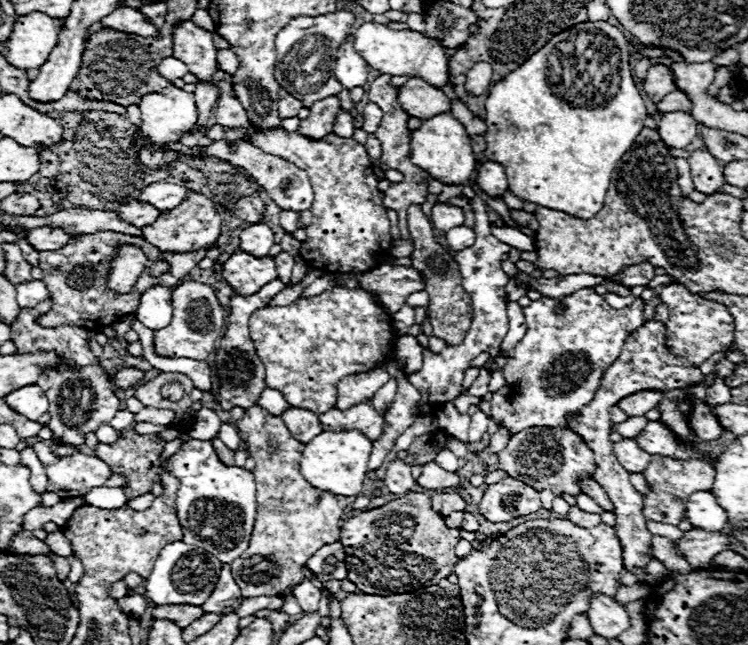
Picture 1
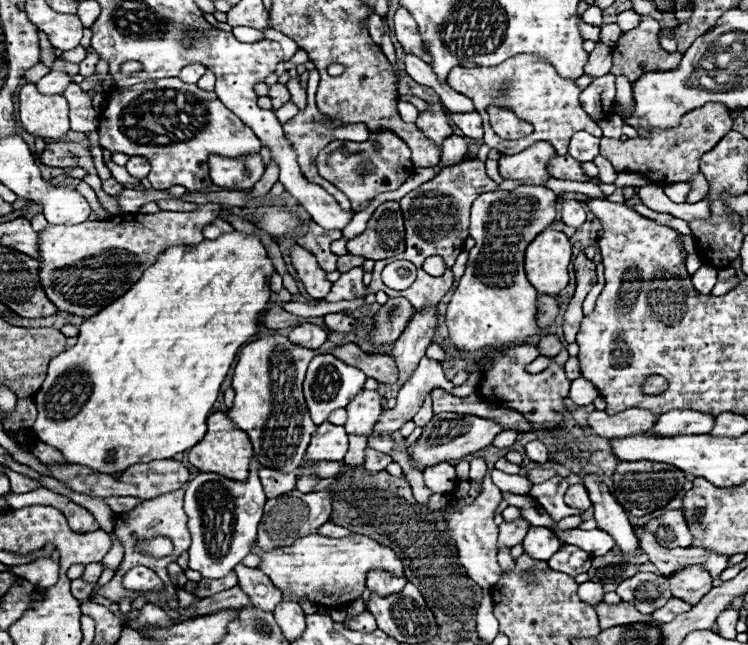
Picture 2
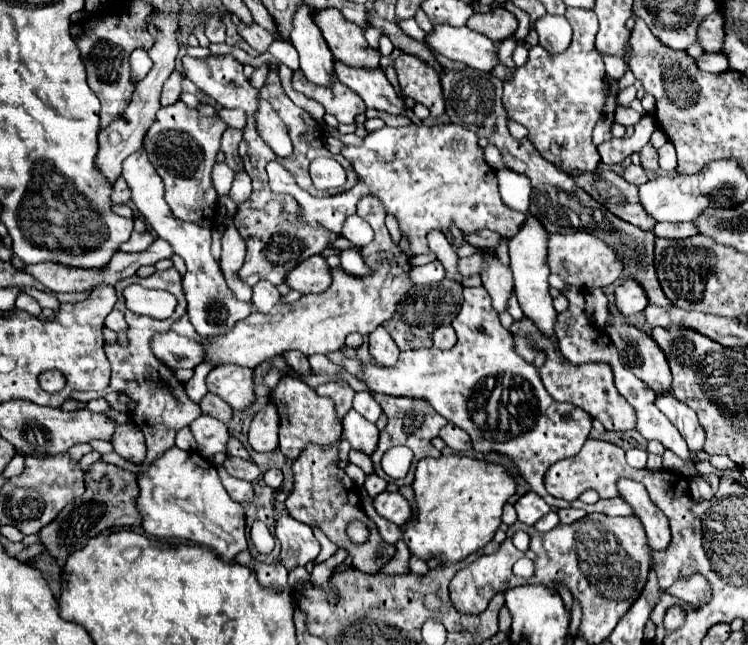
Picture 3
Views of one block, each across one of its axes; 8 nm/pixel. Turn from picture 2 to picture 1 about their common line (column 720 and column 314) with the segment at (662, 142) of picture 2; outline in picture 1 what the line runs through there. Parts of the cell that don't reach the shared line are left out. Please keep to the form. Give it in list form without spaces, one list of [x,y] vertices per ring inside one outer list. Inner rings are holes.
[[[330,96],[326,100],[316,102],[310,108],[310,116],[306,120],[300,120],[298,132],[302,132],[308,138],[320,140],[322,136],[326,136],[326,134],[332,132],[332,126],[334,126],[334,118],[336,118],[338,108],[340,108],[338,96]]]

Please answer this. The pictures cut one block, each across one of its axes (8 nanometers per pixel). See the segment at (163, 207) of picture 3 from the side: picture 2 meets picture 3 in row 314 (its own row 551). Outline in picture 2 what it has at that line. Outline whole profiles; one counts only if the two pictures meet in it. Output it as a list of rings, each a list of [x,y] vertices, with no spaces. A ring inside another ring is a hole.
[[[254,458],[250,464],[248,482],[234,482],[218,474],[198,474],[188,482],[184,494],[184,510],[188,514],[188,530],[192,534],[188,566],[200,572],[202,578],[218,580],[228,576],[234,566],[250,552],[250,542],[256,540],[262,508],[266,502],[258,480],[258,468],[260,464]]]

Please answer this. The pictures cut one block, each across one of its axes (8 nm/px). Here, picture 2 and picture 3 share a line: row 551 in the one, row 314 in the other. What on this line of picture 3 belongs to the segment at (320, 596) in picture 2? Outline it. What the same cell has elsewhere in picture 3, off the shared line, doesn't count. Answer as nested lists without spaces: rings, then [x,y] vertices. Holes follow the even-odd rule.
[[[362,198],[358,204],[358,212],[364,212],[364,220],[374,228],[376,236],[372,244],[362,248],[364,262],[374,270],[368,278],[354,278],[344,274],[342,268],[332,270],[332,286],[322,294],[302,296],[298,302],[276,306],[270,314],[250,314],[248,318],[236,322],[236,326],[220,336],[206,338],[204,362],[214,366],[238,364],[254,368],[258,362],[270,360],[288,350],[300,350],[302,354],[330,354],[344,346],[344,340],[350,332],[370,334],[382,322],[392,318],[396,310],[396,302],[404,296],[404,292],[412,286],[408,282],[408,260],[400,250],[392,244],[390,234],[384,226],[384,210],[374,198]]]

